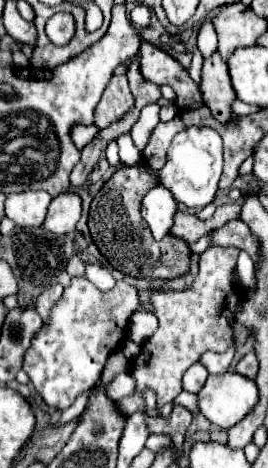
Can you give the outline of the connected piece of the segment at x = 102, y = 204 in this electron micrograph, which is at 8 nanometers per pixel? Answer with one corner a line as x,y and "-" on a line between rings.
119,167
91,203
89,231
101,255
107,257
117,271
145,279
175,279
189,269
189,255
181,253
189,251
187,243
173,235
165,235
161,241
155,241
139,211
143,195
155,185
157,177
145,167

